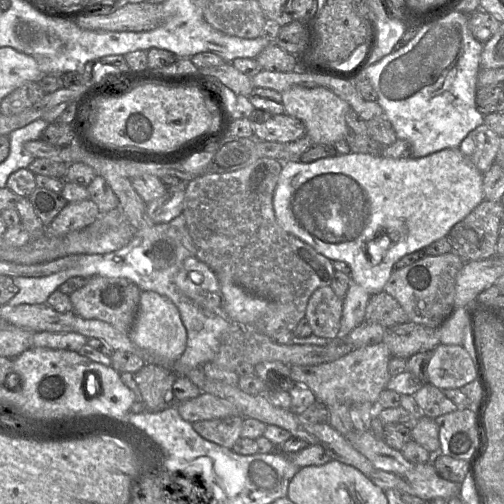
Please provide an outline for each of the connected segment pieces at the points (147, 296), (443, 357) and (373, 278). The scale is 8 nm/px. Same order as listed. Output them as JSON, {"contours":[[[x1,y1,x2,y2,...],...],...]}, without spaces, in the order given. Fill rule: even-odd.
{"contours":[[[153,291,141,293,136,318,128,335,137,346,168,363,174,363,187,345,187,331,178,309,167,298]],[[439,344,432,351,426,382,440,390,460,389,477,377,476,365,461,345]],[[459,148,443,149,420,158,394,159,351,152,311,163,284,161,274,191,273,207,277,222,286,232,331,261,346,262,351,268,351,280,373,295,384,290,398,260,447,236,456,223,485,199,483,177],[384,233,391,237,390,246,380,258,370,258,370,243]]]}

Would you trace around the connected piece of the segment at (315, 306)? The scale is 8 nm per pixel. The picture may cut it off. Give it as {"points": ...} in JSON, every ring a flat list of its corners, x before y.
{"points":[[331,286,321,287,313,292,306,308,306,319,315,336,332,340,340,335,340,321,343,299,339,298]]}

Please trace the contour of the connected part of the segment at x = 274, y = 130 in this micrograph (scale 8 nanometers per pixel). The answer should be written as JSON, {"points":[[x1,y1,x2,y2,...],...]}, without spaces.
{"points":[[254,109,248,119,251,122,256,140,289,143,306,134,303,122,286,113,273,114]]}

